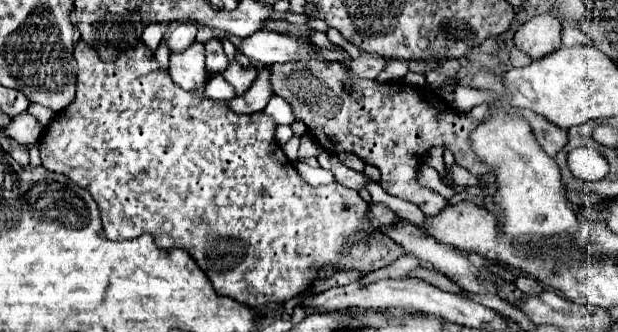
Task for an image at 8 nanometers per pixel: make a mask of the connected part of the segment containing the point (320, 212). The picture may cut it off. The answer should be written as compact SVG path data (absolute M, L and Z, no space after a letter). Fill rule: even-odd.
M80 39L75 45L73 55L75 55L77 69L79 69L79 73L77 73L77 97L67 109L63 109L59 115L55 115L55 119L43 131L43 135L39 139L41 165L45 169L53 171L53 173L61 173L61 175L69 177L71 181L75 181L77 185L85 187L93 195L93 199L99 203L101 223L103 223L103 231L105 231L107 239L123 241L123 239L139 237L143 233L151 233L155 243L157 243L157 247L163 249L163 251L185 249L195 259L195 263L203 269L203 273L209 277L213 289L219 295L231 297L231 299L235 299L235 301L239 301L243 305L249 305L253 309L265 307L269 303L283 303L283 301L289 301L289 299L301 295L313 283L317 273L323 267L327 267L327 265L335 267L337 271L369 273L369 271L387 267L397 257L405 255L403 247L397 245L387 235L383 235L381 231L375 231L371 241L355 241L351 245L347 243L347 239L357 229L369 229L371 227L371 219L367 217L369 203L365 203L359 197L357 191L347 189L341 183L331 183L331 185L323 185L323 187L309 187L301 179L301 175L297 173L293 163L285 157L285 153L281 151L279 143L275 141L275 123L265 113L237 115L231 109L227 109L225 101L201 99L201 91L199 89L197 91L183 91L181 87L177 87L171 81L167 71L159 69L154 53L149 51L145 45L135 47L135 51L125 51L115 63L103 63L99 59L99 55L95 53L95 49L89 47L89 44Z

